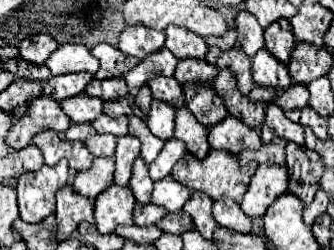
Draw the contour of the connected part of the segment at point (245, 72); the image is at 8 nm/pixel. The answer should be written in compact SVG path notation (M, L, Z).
M209 48L207 62L213 64L215 68L223 70L229 68L237 80L237 88L241 94L249 94L253 88L253 78L251 78L251 60L243 56L241 48L231 48L229 52L221 52L219 48Z

